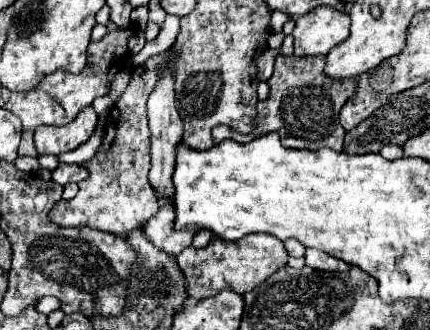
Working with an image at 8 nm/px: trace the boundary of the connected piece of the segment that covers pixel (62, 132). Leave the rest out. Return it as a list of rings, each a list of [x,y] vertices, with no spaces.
[[[84,107],[78,117],[64,127],[38,127],[34,133],[34,145],[40,155],[60,155],[86,143],[94,133],[98,115],[94,107]]]

